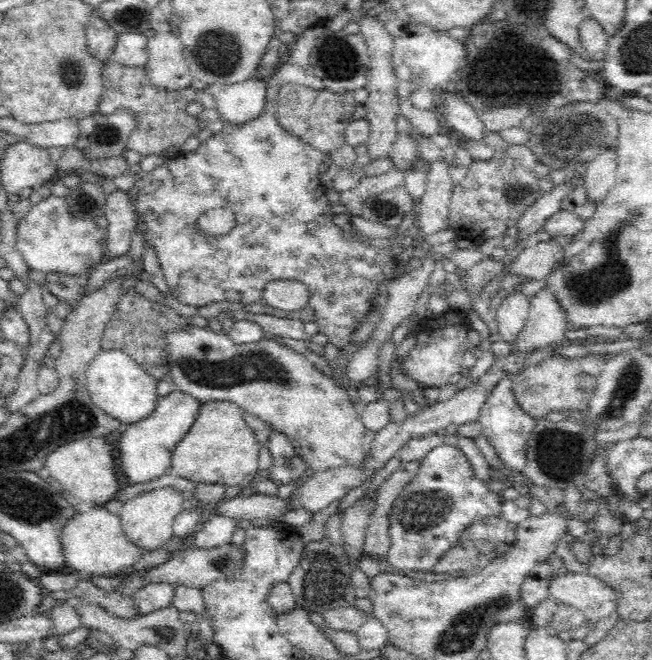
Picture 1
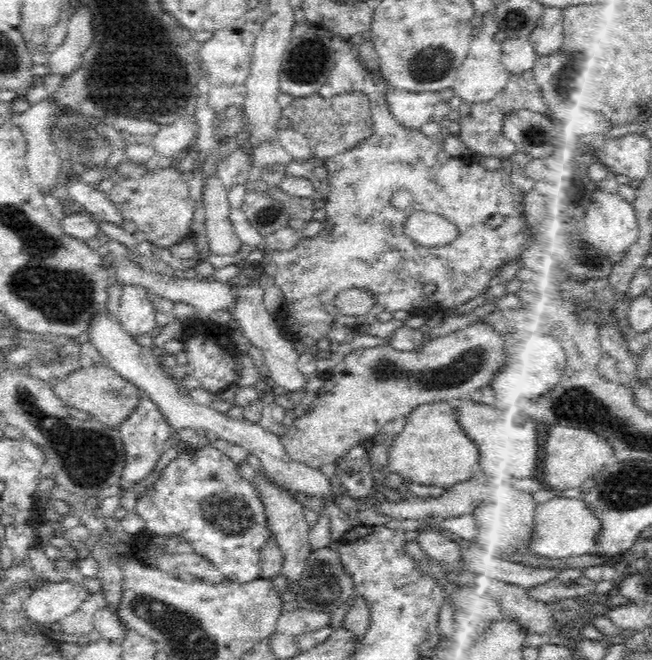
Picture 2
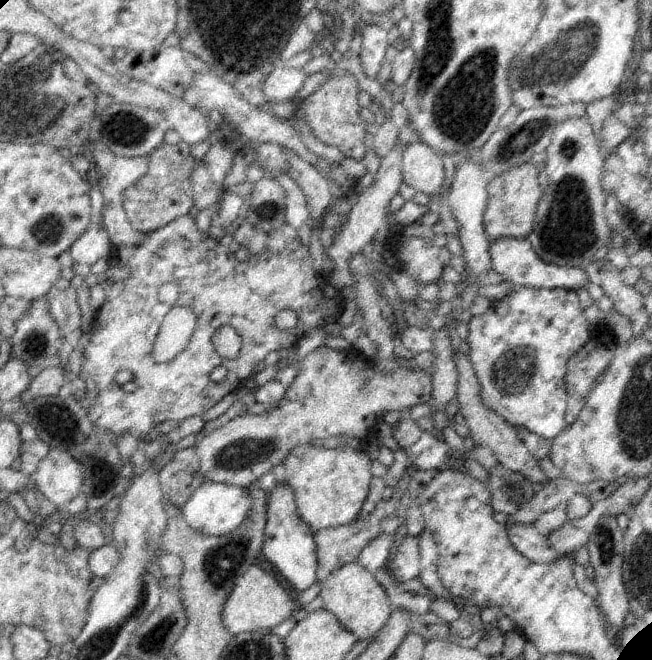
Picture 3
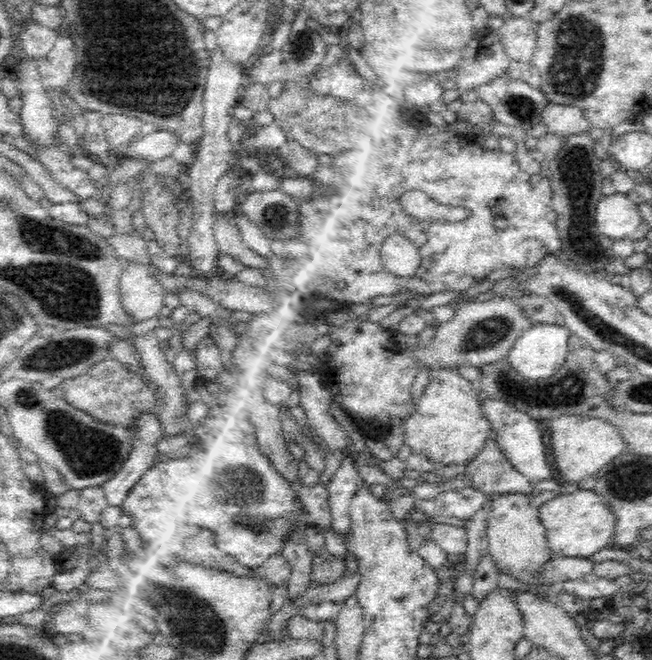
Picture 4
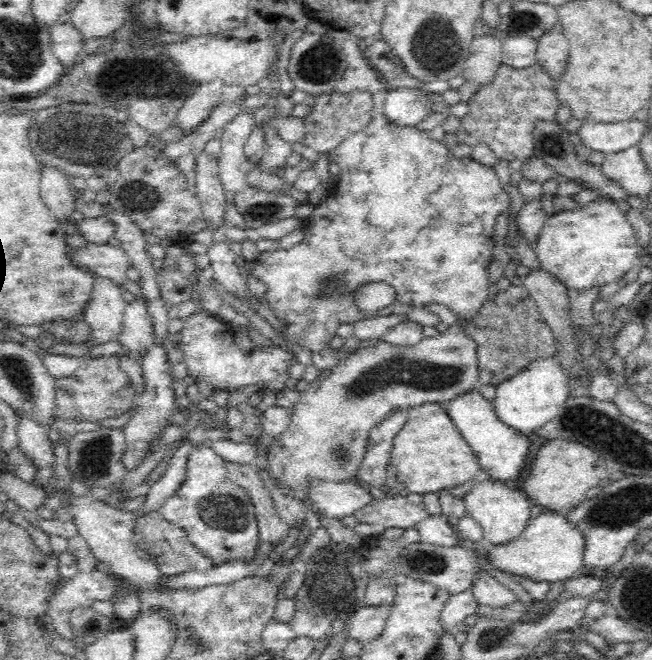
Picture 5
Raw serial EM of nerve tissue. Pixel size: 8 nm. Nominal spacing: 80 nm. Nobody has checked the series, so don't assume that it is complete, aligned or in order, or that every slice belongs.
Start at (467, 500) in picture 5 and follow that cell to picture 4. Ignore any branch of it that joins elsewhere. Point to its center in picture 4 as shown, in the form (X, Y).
(517, 542)

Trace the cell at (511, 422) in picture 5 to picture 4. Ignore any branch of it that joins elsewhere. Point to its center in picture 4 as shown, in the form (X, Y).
(542, 351)

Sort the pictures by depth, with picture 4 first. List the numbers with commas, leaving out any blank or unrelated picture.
4, 3, 2, 1, 5

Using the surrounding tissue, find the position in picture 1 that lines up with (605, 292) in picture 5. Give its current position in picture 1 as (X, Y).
(46, 292)

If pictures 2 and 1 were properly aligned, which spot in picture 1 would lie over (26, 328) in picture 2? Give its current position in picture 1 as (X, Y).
(623, 320)

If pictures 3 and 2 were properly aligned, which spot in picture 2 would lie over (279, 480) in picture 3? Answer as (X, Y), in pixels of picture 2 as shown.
(467, 403)

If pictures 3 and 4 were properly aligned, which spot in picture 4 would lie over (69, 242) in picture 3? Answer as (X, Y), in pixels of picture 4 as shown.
(431, 73)

